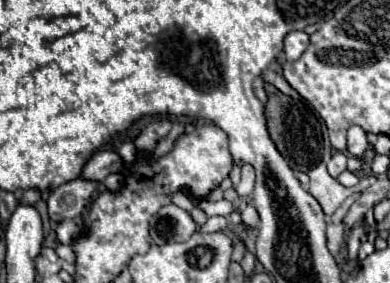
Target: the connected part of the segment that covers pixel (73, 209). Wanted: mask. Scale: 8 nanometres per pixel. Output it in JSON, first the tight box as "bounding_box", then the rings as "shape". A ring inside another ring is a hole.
{"bounding_box":[48,178,96,222],"shape":[[[76,178],[58,186],[48,198],[48,212],[54,222],[78,218],[96,190],[95,181],[86,178]]]}

